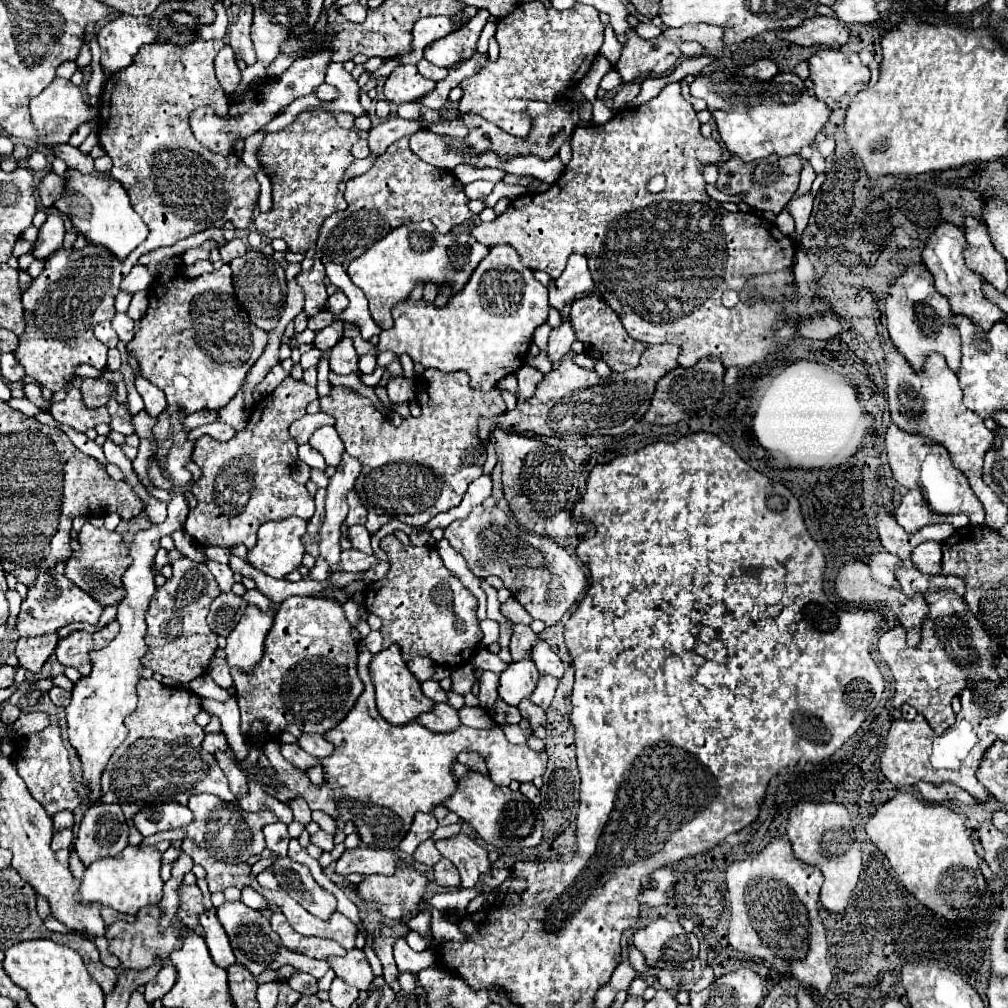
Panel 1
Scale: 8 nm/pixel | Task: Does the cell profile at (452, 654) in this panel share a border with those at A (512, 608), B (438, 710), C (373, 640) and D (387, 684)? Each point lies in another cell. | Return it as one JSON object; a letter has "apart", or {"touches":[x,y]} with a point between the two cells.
{"A":"apart","B":"apart","C":{"touches":[382,637]},"D":{"touches":[400,651]}}

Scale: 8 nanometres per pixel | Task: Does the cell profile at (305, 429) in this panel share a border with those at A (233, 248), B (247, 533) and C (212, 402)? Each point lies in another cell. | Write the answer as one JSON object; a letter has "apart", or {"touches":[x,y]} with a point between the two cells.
{"A":"apart","B":{"touches":[289,427]},"C":"apart"}

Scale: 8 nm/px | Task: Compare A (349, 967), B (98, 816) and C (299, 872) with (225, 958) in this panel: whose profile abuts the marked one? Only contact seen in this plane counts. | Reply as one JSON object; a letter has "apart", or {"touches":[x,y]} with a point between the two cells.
{"A":"apart","B":"apart","C":"apart"}

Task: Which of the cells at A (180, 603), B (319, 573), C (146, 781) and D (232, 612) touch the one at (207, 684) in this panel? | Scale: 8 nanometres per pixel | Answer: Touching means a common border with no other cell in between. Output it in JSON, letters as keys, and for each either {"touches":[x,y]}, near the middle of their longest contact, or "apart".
{"A":{"touches":[195,678]},"B":"apart","C":{"touches":[192,691]},"D":"apart"}

